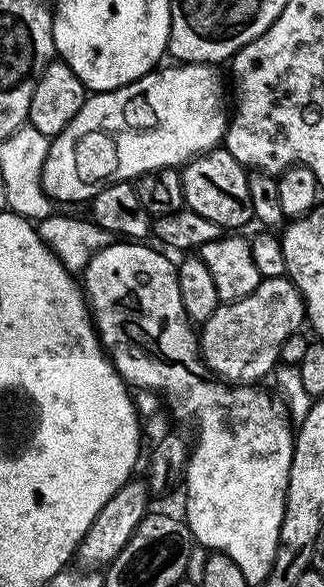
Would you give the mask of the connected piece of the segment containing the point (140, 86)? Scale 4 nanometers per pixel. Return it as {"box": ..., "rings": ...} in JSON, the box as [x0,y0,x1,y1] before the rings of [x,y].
{"box":[42,63,229,203],"rings":[[[171,63],[168,69],[163,68],[156,68],[154,71],[146,73],[141,79],[137,79],[120,89],[114,89],[108,93],[92,92],[88,96],[87,100],[83,102],[81,111],[77,111],[77,115],[73,115],[73,119],[65,127],[65,131],[58,133],[48,147],[48,157],[44,163],[42,182],[43,190],[50,198],[59,203],[60,201],[83,201],[83,203],[87,203],[92,197],[96,197],[102,189],[113,183],[134,182],[140,177],[154,174],[161,169],[182,167],[193,158],[200,157],[202,153],[207,153],[210,149],[220,148],[221,142],[227,136],[227,122],[229,120],[229,89],[228,86],[227,89],[223,86],[223,77],[218,73],[220,70],[213,65],[188,65],[186,63]]]}

